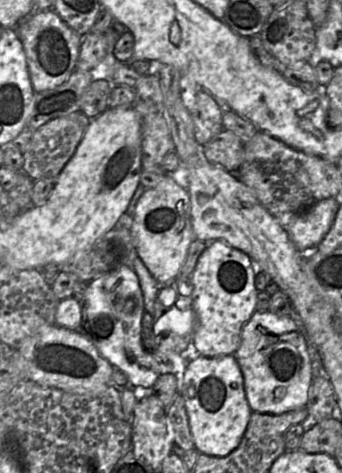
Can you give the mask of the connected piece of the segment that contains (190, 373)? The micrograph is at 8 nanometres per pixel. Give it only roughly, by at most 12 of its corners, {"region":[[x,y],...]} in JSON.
{"region":[[234,355],[179,378],[195,449],[225,457],[252,410]]}

